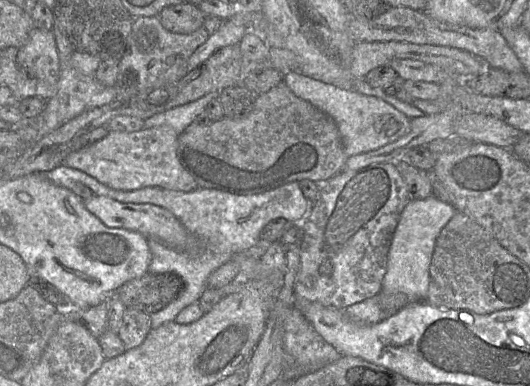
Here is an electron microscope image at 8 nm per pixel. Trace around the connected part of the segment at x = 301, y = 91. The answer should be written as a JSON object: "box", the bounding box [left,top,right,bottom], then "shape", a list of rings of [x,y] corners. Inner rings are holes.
{"box":[282,71,411,157],"shape":[[[298,71],[284,72],[282,82],[297,97],[309,102],[334,120],[348,157],[379,149],[398,140],[410,130],[411,119],[380,98],[339,88],[304,76]]]}

